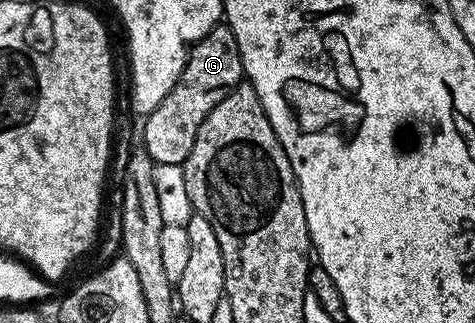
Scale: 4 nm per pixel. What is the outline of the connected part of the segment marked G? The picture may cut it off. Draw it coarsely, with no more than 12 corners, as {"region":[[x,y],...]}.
{"region":[[224,22],[189,49],[143,120],[154,165],[184,165],[203,118],[242,83]]}

